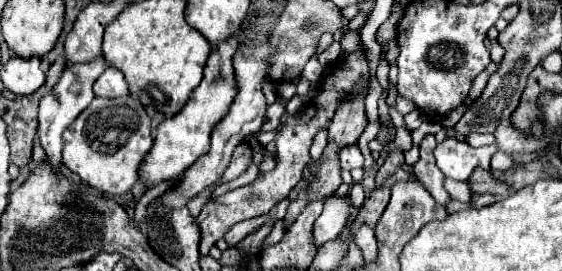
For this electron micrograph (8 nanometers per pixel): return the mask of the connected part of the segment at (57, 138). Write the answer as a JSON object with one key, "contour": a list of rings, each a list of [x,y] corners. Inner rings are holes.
{"contour":[[[103,56],[91,60],[91,62],[85,62],[85,64],[69,64],[61,78],[57,80],[57,84],[53,86],[51,94],[45,96],[39,104],[39,142],[41,146],[45,148],[45,154],[47,158],[51,160],[51,164],[55,168],[61,166],[61,146],[63,146],[63,130],[73,124],[73,120],[91,104],[91,100],[95,98],[93,94],[93,84],[95,80],[103,74],[103,70],[107,68],[107,62]]]}

